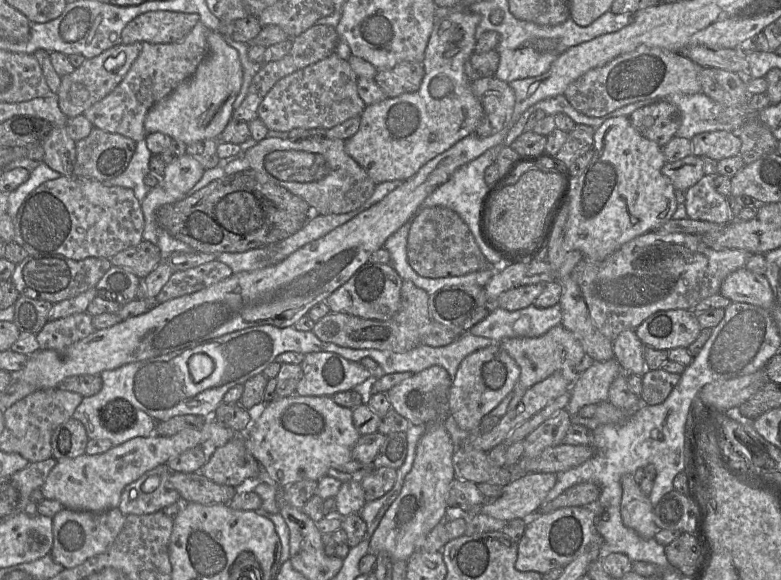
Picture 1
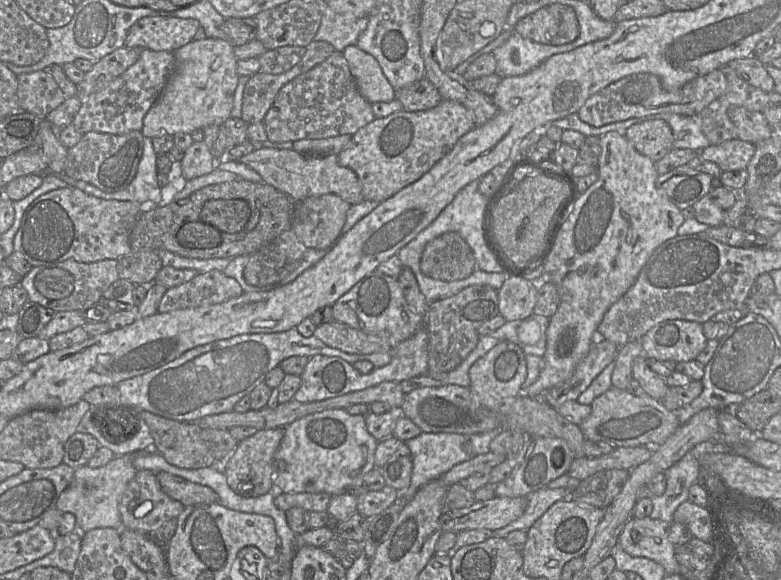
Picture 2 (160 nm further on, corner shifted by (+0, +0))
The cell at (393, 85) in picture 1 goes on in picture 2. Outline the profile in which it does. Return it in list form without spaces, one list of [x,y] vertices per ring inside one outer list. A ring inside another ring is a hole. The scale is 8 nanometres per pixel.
[[[426,78],[396,90],[396,99],[406,111],[430,110],[443,100],[436,87]]]

